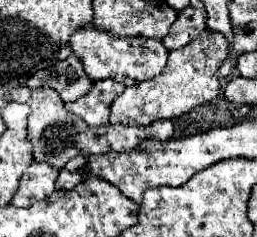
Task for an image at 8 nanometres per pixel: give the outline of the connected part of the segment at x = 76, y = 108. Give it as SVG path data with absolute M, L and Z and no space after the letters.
M94 82L88 94L78 98L76 102L66 104L68 112L80 116L88 126L108 126L108 114L110 106L116 96L120 96L124 86L120 82Z

